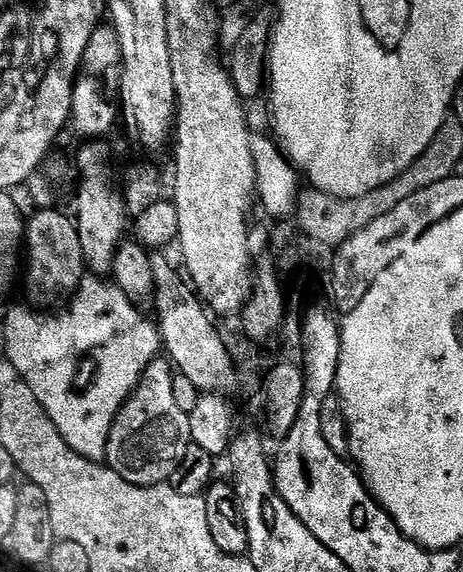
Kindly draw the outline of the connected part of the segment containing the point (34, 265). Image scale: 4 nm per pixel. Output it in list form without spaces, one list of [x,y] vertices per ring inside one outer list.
[[[40,208],[35,213],[32,219],[27,219],[24,232],[26,262],[28,258],[24,290],[29,303],[40,304],[36,302],[52,302],[55,298],[71,295],[80,285],[80,279],[85,277],[86,263],[75,221],[69,215],[67,218],[60,208]]]

